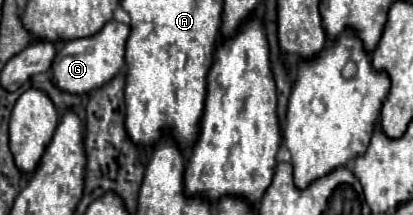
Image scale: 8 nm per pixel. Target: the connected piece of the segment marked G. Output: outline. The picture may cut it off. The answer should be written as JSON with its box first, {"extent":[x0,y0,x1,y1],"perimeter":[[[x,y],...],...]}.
{"extent":[51,21,131,93],"perimeter":[[[107,21],[103,25],[103,29],[91,37],[81,37],[81,39],[73,39],[73,41],[65,41],[57,55],[55,61],[51,65],[51,77],[53,83],[61,89],[65,89],[67,93],[89,93],[101,85],[105,85],[107,81],[111,81],[117,71],[123,67],[125,63],[125,45],[129,39],[131,27],[119,21]]]}

